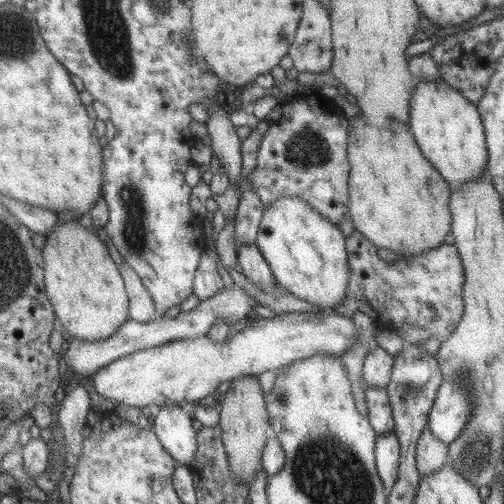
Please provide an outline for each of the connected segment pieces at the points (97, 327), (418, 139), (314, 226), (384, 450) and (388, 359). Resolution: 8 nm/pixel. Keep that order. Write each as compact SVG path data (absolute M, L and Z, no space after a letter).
M77 220L57 222L46 234L41 252L46 296L63 330L67 330L74 338L95 341L107 338L126 322L129 316L128 299L122 277L108 254L106 245L98 238L95 230L89 231L88 228L77 224Z
M443 79L419 80L415 85L409 99L408 126L421 154L439 171L450 191L469 179L486 176L488 154L479 111Z
M279 197L271 207L262 212L254 243L259 248L265 262L271 270L274 282L297 299L332 313L346 293L348 265L345 249L345 238L337 225L321 217L317 210L297 197Z
M394 429L376 437L374 463L383 488L390 489L397 480L399 464L399 441Z
M375 346L367 351L362 364L362 378L369 388L386 388L390 382L393 357L383 348Z

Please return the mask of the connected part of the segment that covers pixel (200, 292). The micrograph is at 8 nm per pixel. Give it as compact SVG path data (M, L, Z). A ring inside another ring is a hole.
M213 246L211 248L205 248L201 254L199 265L195 270L192 294L200 302L205 301L207 298L214 296L215 293L224 289L223 282L215 267L216 258L217 256Z

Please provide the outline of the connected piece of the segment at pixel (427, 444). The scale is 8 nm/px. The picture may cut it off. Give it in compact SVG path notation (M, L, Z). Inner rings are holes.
M425 427L417 439L414 458L415 468L417 473L419 473L419 477L421 475L429 475L429 473L437 473L437 470L448 462L447 445L437 439Z

